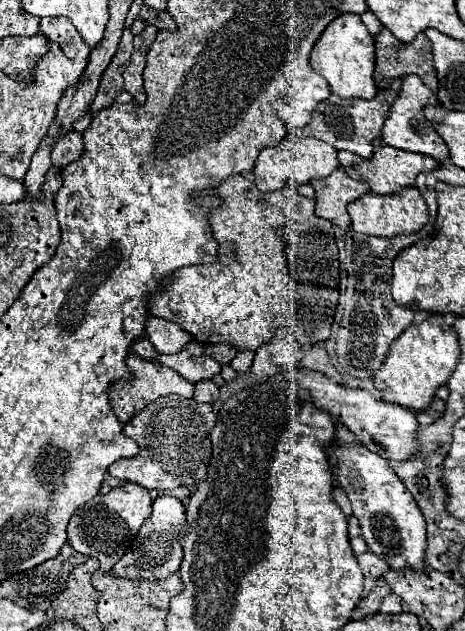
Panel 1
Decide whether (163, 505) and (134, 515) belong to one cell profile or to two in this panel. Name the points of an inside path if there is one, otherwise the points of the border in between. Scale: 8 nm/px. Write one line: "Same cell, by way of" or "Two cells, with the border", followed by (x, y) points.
Two cells, with the border (114, 566), (127, 554), (131, 543), (134, 542), (139, 534), (140, 528), (143, 527), (144, 522), (147, 522), (148, 518), (152, 515), (154, 500)

